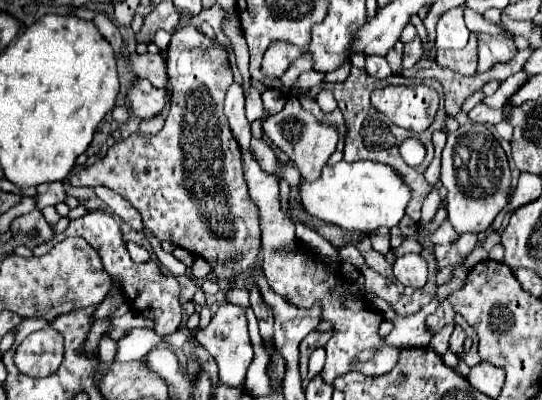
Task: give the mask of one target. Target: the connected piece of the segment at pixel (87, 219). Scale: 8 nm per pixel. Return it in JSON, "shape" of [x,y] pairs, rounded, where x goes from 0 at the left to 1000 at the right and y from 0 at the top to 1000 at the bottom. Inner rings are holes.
{"shape":[[[168,525],[164,535],[157,535],[153,545],[142,545],[142,550],[131,550],[127,555],[127,570],[120,580],[113,580],[101,600],[94,605],[83,605],[76,615],[68,615],[61,625],[65,640],[79,640],[83,630],[90,630],[90,620],[109,605],[113,595],[124,595],[124,590],[149,590],[157,595],[186,640],[190,650],[190,670],[194,680],[205,690],[205,695],[216,695],[220,710],[223,710],[223,725],[227,725],[227,740],[231,740],[231,755],[238,760],[242,780],[253,785],[253,790],[264,790],[264,795],[275,795],[286,805],[286,830],[293,840],[308,840],[315,830],[323,830],[330,820],[330,805],[334,805],[334,760],[330,760],[330,705],[323,690],[304,690],[293,670],[293,655],[290,650],[271,650],[271,655],[249,655],[242,650],[234,620],[231,620],[231,605],[227,605],[227,590],[223,590],[223,570],[220,560],[212,555],[212,545],[190,525]]]}

